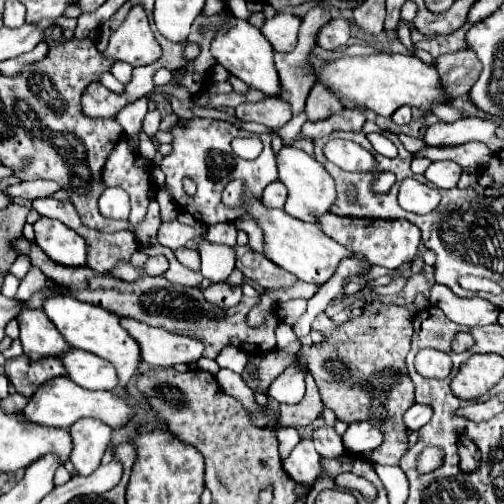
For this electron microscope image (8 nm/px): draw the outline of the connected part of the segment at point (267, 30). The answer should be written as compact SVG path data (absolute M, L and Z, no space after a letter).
M277 14L265 20L265 24L261 26L261 34L271 42L275 52L289 52L297 44L299 24L301 20L293 14Z

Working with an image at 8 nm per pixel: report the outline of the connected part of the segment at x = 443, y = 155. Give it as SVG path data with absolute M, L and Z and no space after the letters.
M467 142L461 146L425 146L413 156L429 160L453 160L463 168L481 168L491 158L491 150L483 142Z

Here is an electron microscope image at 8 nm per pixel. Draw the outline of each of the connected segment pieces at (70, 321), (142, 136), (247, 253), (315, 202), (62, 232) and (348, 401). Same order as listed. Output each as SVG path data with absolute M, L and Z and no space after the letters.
M57 294L57 296L47 298L43 302L43 312L49 316L49 320L53 320L55 328L61 332L61 336L73 348L87 350L87 352L97 354L97 356L105 358L107 362L111 362L117 370L121 388L127 388L127 384L133 378L137 364L139 364L139 350L137 350L137 344L133 342L133 338L119 324L119 318L113 312L109 312L101 306L95 306L95 304L81 302L69 294Z
M139 132L139 142L141 142L139 144L139 154L149 160L149 166L153 166L153 159L156 154L155 144L151 142L151 138L145 132Z
M235 246L235 254L237 254L237 268L245 274L245 278L253 280L265 290L289 288L299 282L295 274L289 274L287 270L271 262L265 254L259 254L249 246Z
M283 146L277 154L277 168L279 168L279 180L287 186L289 196L285 202L285 212L297 220L303 222L319 222L323 214L327 214L335 202L335 180L331 174L309 154L295 146Z
M39 218L35 222L35 242L45 250L45 254L65 266L85 264L85 240L69 230L63 222Z
M375 302L375 304L363 306L363 314L345 324L337 324L329 316L319 314L311 326L313 330L323 334L323 342L313 344L309 348L301 348L297 354L297 362L301 362L309 370L309 374L313 374L317 388L321 392L323 404L331 408L335 416L347 424L355 420L367 420L373 426L377 426L385 438L383 438L383 444L373 450L371 460L375 464L399 466L401 458L409 448L409 428L405 426L403 416L407 408L415 404L415 386L413 386L413 380L409 378L407 364L405 364L405 358L409 352L409 336L413 334L411 312L405 306Z

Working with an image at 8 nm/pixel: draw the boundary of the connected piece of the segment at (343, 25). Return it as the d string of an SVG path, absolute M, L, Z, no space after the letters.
M335 18L329 20L315 36L317 44L325 50L337 50L343 48L349 42L349 20Z

